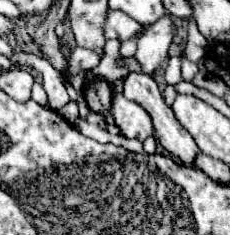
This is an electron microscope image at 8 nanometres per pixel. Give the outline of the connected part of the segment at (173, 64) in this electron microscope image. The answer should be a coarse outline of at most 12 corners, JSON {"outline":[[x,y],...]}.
{"outline":[[181,56],[169,58],[165,68],[167,84],[179,84]]}

